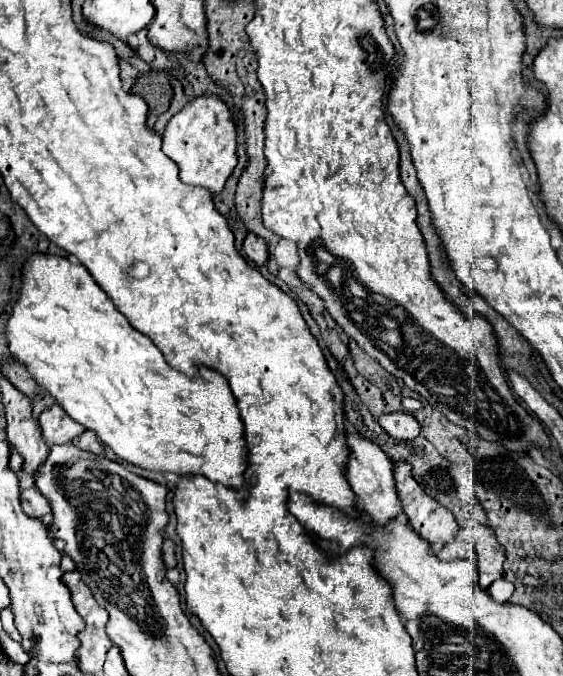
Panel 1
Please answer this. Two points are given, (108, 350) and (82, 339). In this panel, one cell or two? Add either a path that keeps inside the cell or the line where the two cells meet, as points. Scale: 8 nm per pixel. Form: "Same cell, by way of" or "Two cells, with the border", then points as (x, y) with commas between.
Same cell, by way of (107, 342)

